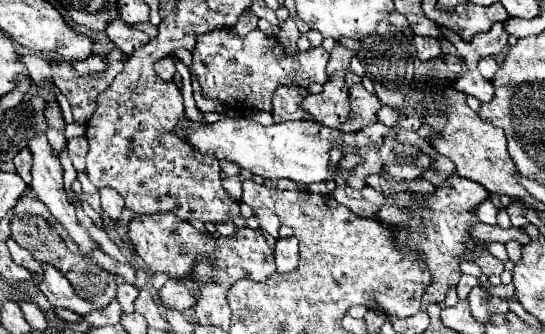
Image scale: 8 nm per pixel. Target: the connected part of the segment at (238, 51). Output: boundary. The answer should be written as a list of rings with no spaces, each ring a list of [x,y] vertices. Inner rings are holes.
[[[215,29],[211,33],[199,35],[191,55],[191,75],[199,81],[207,99],[217,99],[227,105],[231,105],[233,101],[243,107],[261,109],[267,113],[273,111],[271,97],[279,85],[307,87],[313,81],[319,81],[323,85],[329,79],[325,71],[329,53],[323,47],[285,55],[285,47],[275,37],[269,37],[259,29],[253,29],[245,37],[231,35],[227,29]]]

